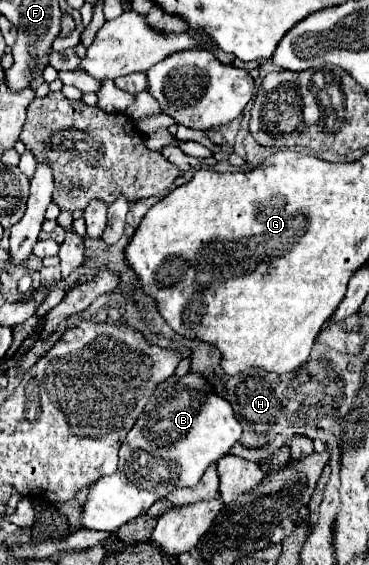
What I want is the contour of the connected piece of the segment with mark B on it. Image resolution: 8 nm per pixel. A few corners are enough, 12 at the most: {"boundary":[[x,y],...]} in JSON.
{"boundary":[[199,374],[167,378],[81,526],[115,532],[239,440]]}

